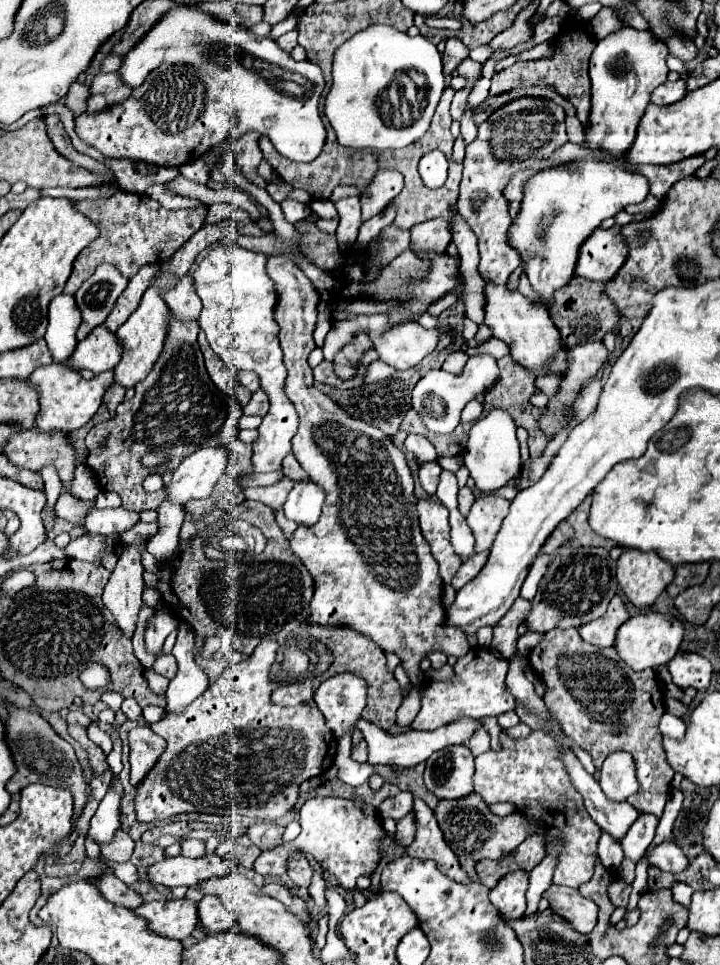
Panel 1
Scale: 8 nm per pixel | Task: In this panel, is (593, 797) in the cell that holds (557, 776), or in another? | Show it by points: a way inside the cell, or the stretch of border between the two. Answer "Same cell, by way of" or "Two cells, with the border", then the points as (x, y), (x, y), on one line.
Two cells, with the border (553, 736), (558, 747), (560, 760), (566, 772), (570, 775), (574, 788), (582, 795), (584, 806), (590, 818), (601, 829)

